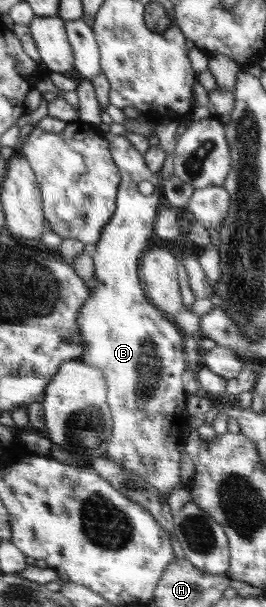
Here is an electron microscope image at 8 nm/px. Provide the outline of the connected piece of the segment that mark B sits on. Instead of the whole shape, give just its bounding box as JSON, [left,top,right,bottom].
[76,135,191,499]

